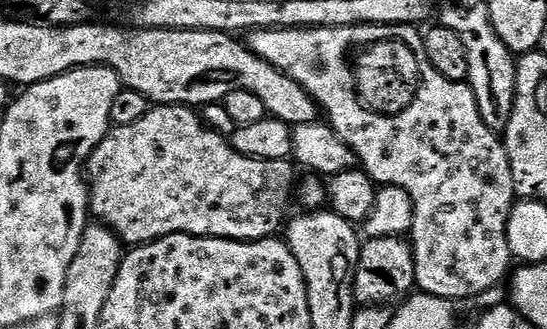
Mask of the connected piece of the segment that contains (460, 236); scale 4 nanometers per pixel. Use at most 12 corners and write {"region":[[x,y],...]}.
{"region":[[417,26],[254,30],[378,187],[413,205],[416,289],[458,300],[515,262],[511,164],[468,81],[369,114],[361,44]]}

